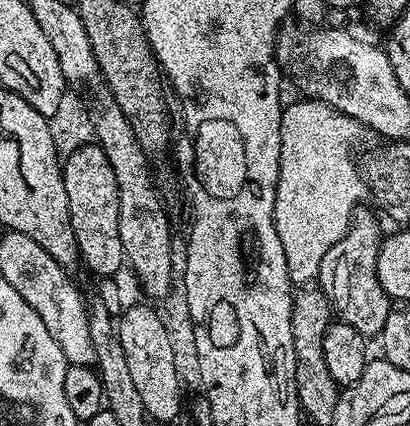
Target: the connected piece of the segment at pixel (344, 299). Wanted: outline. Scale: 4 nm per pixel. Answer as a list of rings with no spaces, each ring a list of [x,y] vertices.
[[[367,205],[356,207],[345,237],[334,243],[321,260],[317,280],[317,286],[327,294],[327,300],[331,302],[331,310],[338,322],[353,325],[353,329],[357,329],[357,333],[365,337],[382,336],[385,321],[389,321],[389,313],[393,309],[393,300],[381,289],[381,281],[377,275],[379,247],[383,244],[385,235],[384,232],[379,232],[380,216],[375,211],[374,213]]]

